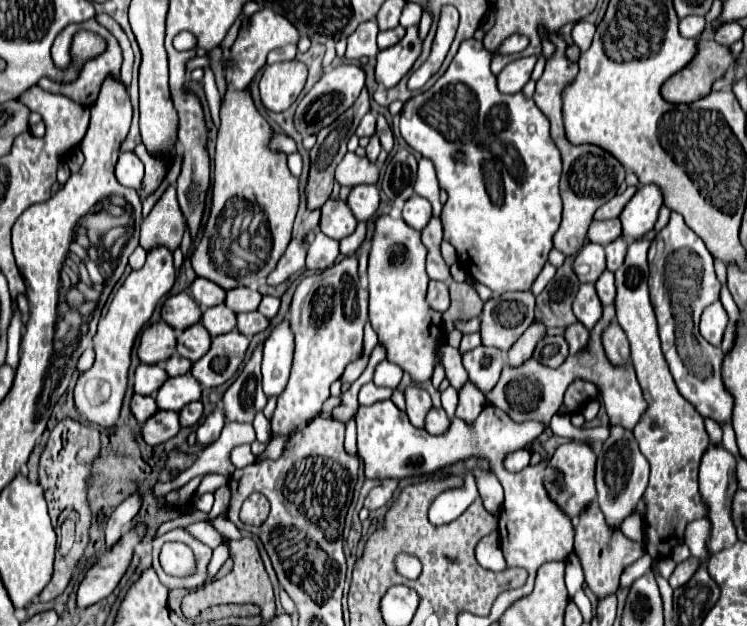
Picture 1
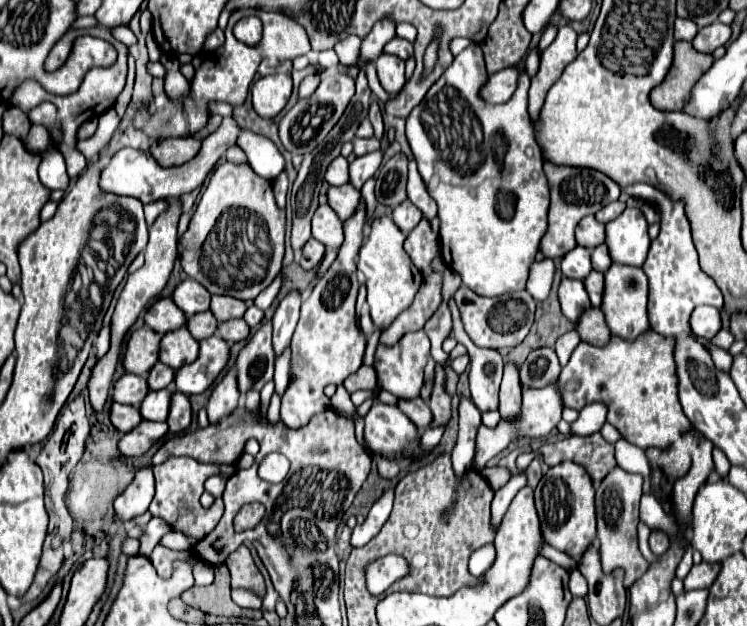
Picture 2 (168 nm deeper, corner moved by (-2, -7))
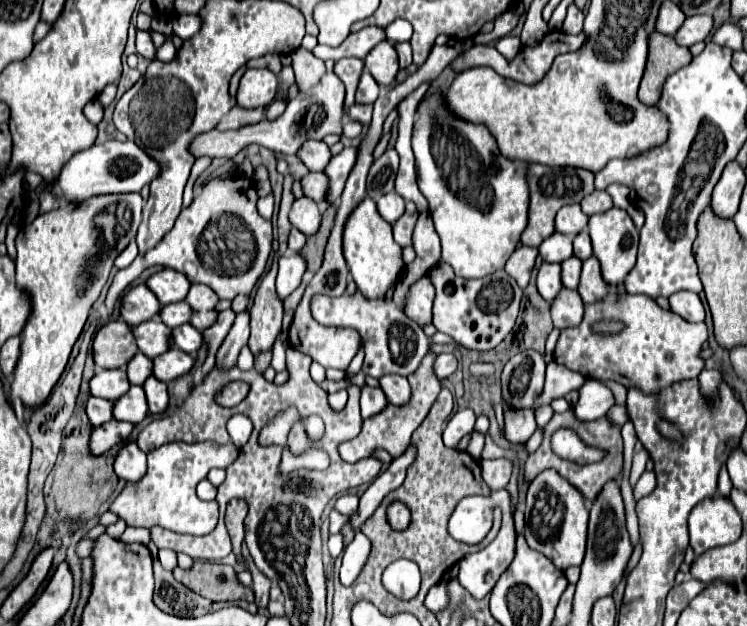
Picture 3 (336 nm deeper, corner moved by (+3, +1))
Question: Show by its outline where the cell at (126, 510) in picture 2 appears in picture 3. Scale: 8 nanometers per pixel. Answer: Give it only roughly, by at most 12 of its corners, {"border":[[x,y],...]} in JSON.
{"border":[[136,443],[124,445],[114,471],[126,483],[146,475],[146,453]]}

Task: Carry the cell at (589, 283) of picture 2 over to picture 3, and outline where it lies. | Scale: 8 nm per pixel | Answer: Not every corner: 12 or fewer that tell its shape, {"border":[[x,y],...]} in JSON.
{"border":[[566,259],[562,263],[562,283],[576,289],[580,283],[582,261]]}

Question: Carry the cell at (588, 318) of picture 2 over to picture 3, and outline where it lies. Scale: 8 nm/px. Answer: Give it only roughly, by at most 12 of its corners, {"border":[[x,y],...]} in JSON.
{"border":[[562,289],[552,301],[558,329],[578,327],[584,301],[578,291]]}

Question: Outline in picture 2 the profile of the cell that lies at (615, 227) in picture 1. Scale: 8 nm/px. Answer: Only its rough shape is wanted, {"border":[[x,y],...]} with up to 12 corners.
{"border":[[593,215],[577,225],[577,245],[593,249],[605,241],[605,225]]}

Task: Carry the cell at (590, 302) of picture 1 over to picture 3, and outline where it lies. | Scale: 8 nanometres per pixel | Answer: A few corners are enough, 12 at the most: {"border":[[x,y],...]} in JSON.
{"border":[[542,263],[538,271],[540,295],[548,303],[564,289],[560,265]]}

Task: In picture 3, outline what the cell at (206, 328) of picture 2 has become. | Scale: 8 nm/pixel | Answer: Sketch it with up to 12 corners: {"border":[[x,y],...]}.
{"border":[[188,303],[164,305],[160,319],[168,327],[190,323]]}

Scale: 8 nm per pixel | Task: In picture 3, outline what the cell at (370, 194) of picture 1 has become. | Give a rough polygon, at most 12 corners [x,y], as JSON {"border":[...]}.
{"border":[[324,173],[302,179],[306,197],[322,211],[328,207],[330,179]]}

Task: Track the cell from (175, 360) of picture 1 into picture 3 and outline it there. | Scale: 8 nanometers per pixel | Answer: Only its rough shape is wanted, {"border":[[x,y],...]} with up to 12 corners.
{"border":[[136,353],[128,363],[132,385],[152,375],[152,359]]}

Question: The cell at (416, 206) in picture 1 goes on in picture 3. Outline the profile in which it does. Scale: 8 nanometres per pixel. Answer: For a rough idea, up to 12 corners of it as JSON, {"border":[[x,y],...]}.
{"border":[[396,191],[378,199],[378,213],[388,223],[404,215],[406,203]]}

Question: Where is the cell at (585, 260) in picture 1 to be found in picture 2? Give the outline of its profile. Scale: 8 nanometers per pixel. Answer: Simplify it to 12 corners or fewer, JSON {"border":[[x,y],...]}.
{"border":[[575,247],[561,259],[561,273],[583,279],[593,269],[589,249]]}

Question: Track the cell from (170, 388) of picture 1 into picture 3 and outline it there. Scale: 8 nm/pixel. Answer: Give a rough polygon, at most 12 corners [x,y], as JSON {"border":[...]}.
{"border":[[142,387],[114,403],[114,419],[140,423],[148,417]]}

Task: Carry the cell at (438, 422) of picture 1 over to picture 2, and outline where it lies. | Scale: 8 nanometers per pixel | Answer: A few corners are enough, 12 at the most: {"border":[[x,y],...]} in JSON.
{"border":[[399,399],[397,407],[427,429],[431,423],[429,405],[421,399]]}

